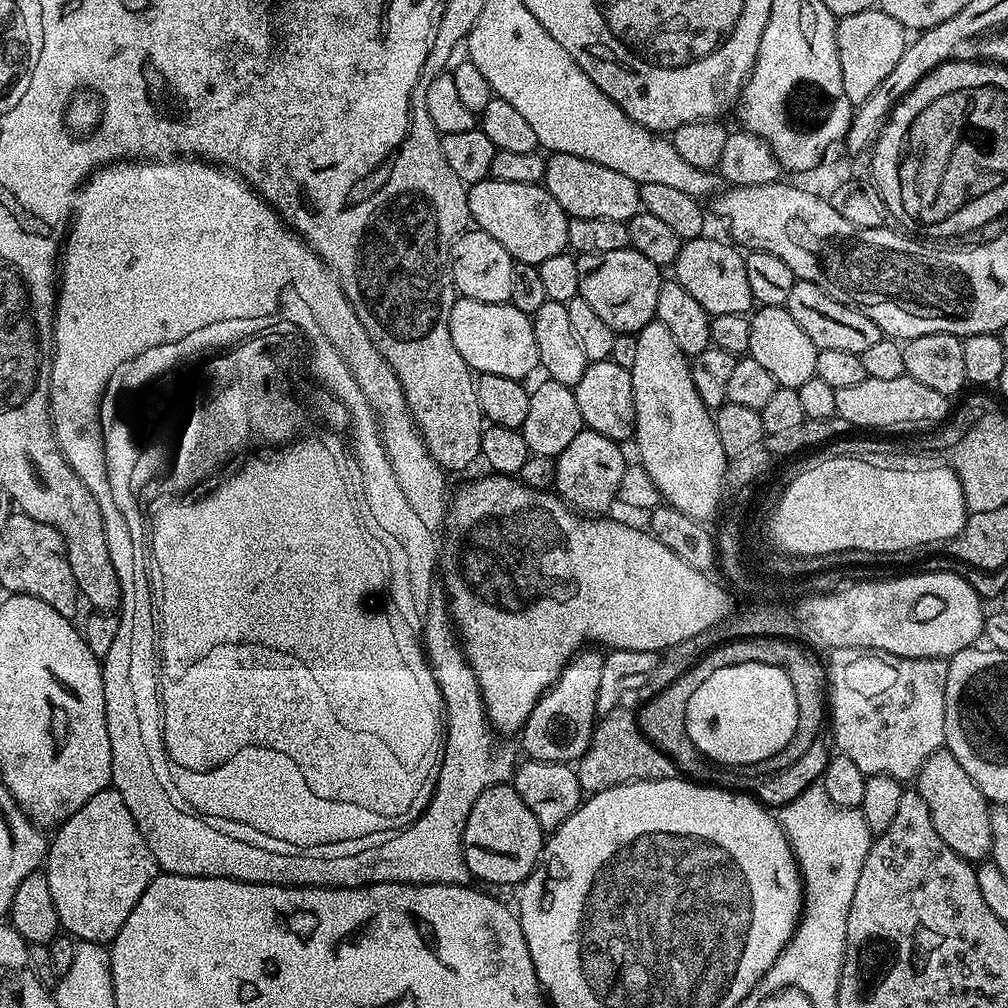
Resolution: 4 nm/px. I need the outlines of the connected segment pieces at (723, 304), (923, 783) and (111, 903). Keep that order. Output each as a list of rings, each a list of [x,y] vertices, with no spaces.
[[[716,238],[683,241],[674,263],[675,283],[683,286],[686,294],[690,294],[690,298],[694,298],[709,317],[747,313],[747,308],[753,307],[754,301],[750,282],[746,282],[745,257],[739,256],[735,247],[727,248],[719,242]]]
[[[941,750],[923,764],[914,780],[915,791],[919,793],[936,833],[962,857],[969,862],[977,862],[989,855],[992,850],[992,819],[989,801],[978,790],[978,786],[958,766],[951,752]]]
[[[103,788],[104,796],[94,794],[82,810],[59,825],[46,852],[46,875],[60,928],[69,937],[90,944],[107,945],[115,940],[134,910],[132,900],[138,903],[140,888],[146,890],[158,875],[152,871],[157,862],[150,846],[144,848],[146,838],[140,840],[142,833],[136,836],[138,826],[130,810],[124,812],[127,806],[122,794],[112,796],[115,790]]]

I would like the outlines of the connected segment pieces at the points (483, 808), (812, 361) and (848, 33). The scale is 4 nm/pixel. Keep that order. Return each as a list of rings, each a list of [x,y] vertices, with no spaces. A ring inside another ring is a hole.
[[[496,782],[485,788],[479,795],[478,802],[474,802],[474,806],[466,818],[462,841],[464,865],[468,867],[468,871],[473,877],[478,876],[490,884],[502,884],[504,886],[513,884],[516,886],[523,883],[523,880],[535,868],[545,839],[546,836],[540,824],[527,806],[523,804],[513,785]]]
[[[764,306],[759,311],[760,313],[756,317],[753,315],[750,320],[748,356],[771,374],[779,387],[802,387],[816,374],[816,344],[810,342],[810,338],[806,338],[806,330],[802,330],[802,326],[798,326],[798,322],[790,318],[787,307]]]
[[[869,10],[859,12],[856,15],[843,17],[836,25],[836,53],[840,59],[840,69],[842,70],[842,86],[846,90],[846,98],[854,106],[859,106],[873,99],[876,92],[884,84],[884,79],[900,68],[900,59],[906,47],[906,29],[904,25],[890,18],[885,12],[879,10]]]

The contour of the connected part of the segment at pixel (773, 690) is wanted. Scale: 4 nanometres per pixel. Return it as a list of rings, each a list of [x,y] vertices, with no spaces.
[[[742,662],[740,666],[722,666],[722,670],[714,670],[714,674],[710,674],[710,678],[706,678],[706,682],[702,682],[702,686],[698,686],[698,690],[694,690],[694,696],[690,698],[690,702],[686,706],[684,714],[685,730],[688,731],[688,737],[692,740],[694,747],[709,761],[720,764],[760,764],[764,760],[764,756],[776,758],[780,752],[790,742],[790,738],[794,737],[795,726],[798,724],[798,701],[794,696],[794,686],[790,682],[790,678],[778,666],[766,666],[762,662]]]

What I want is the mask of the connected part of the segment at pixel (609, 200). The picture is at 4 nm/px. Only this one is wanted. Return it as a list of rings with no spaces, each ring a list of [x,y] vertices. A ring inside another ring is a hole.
[[[551,153],[544,165],[543,185],[569,217],[606,218],[627,223],[640,210],[640,190],[636,181],[600,163],[576,155]]]

